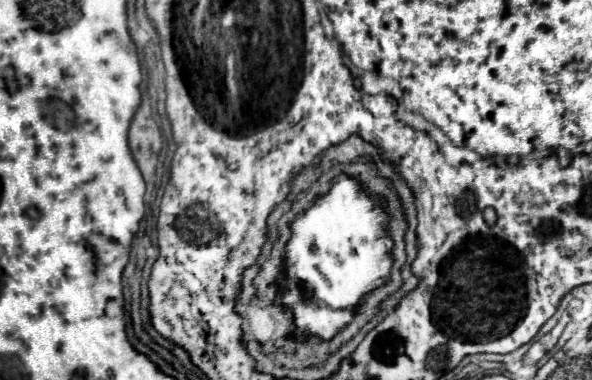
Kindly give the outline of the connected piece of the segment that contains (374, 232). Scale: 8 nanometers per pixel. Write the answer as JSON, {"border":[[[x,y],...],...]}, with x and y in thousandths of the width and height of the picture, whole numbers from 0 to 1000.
{"border":[[[578,455],[563,471],[561,500],[554,516],[537,521],[534,537],[500,571],[493,587],[493,632],[483,647],[486,663],[486,726],[480,737],[483,768],[466,784],[466,795],[493,805],[497,847],[503,879],[534,879],[547,895],[561,889],[581,853],[591,847],[598,811],[611,784],[642,753],[659,716],[659,626],[652,621],[652,563],[639,553],[639,532],[628,532],[622,511],[615,511],[601,474],[591,474]]]}

